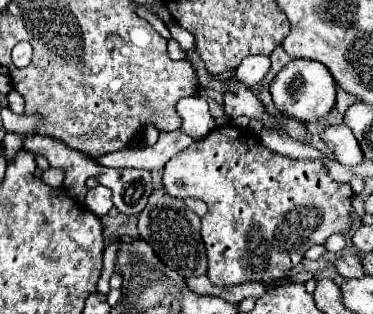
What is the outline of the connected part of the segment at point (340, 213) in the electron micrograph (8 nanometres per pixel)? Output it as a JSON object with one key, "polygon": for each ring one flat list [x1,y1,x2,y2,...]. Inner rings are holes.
{"polygon":[[231,124,211,130,189,148,165,164,163,188,173,198,199,198,209,210,201,220,201,236,207,250,207,278,217,286,237,286,245,282,275,284,289,278,289,270,299,266,307,248,345,230,351,214,353,190,349,184,335,182,315,160,293,160,259,144,255,134,247,134],[183,182,183,188,177,186]]}

